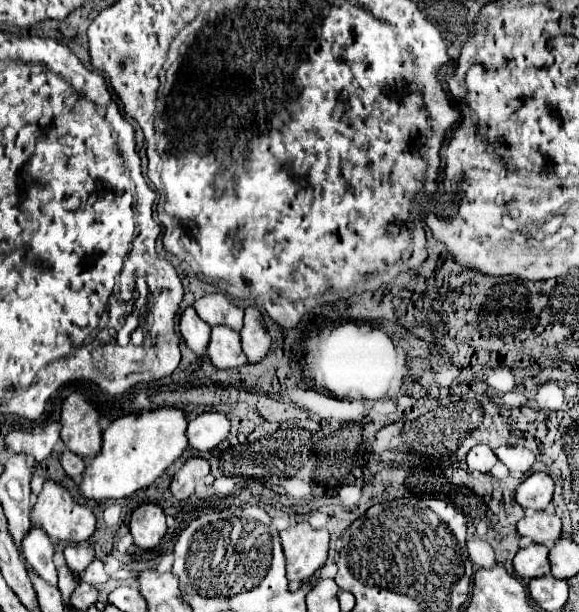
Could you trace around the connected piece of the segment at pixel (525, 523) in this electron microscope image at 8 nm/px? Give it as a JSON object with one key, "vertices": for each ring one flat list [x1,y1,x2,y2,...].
{"vertices":[[530,512,516,524,516,530,520,536,532,538,534,542,550,548,560,538,562,522,554,512]]}

